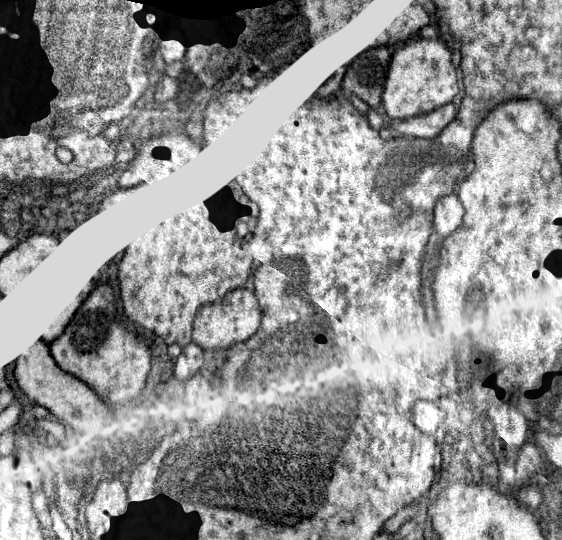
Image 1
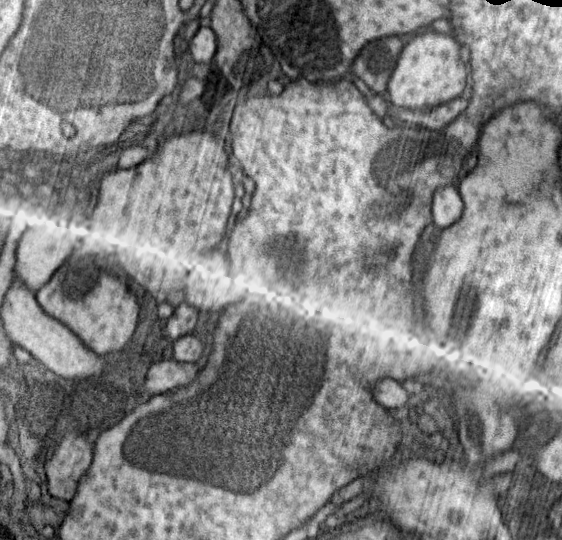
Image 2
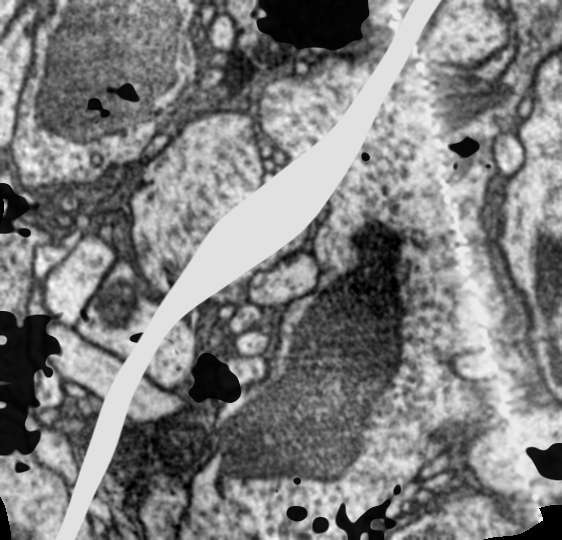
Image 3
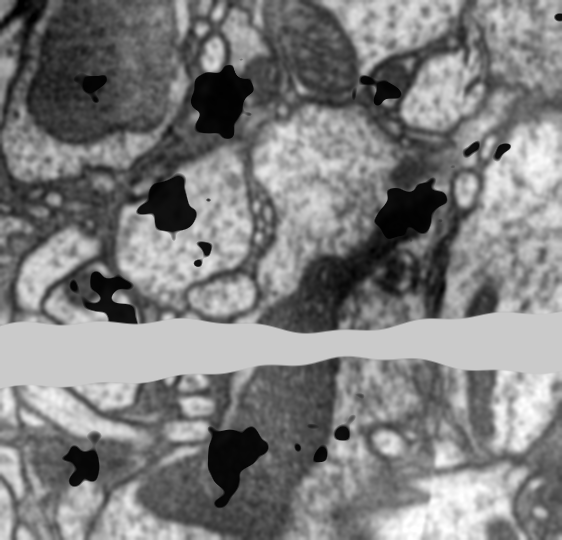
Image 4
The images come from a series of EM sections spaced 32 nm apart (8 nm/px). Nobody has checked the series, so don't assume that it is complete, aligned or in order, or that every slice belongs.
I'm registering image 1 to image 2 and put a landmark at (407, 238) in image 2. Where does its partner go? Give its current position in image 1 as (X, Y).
(412, 249)

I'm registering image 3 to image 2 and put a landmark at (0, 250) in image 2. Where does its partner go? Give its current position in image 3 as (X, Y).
(29, 287)

